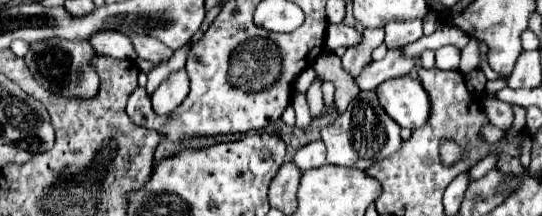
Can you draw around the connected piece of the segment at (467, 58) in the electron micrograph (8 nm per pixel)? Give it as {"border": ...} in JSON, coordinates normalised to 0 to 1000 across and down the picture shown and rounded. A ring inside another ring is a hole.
{"border":[[[865,181],[869,199],[851,227],[851,338],[865,338],[884,310],[884,181]]]}

